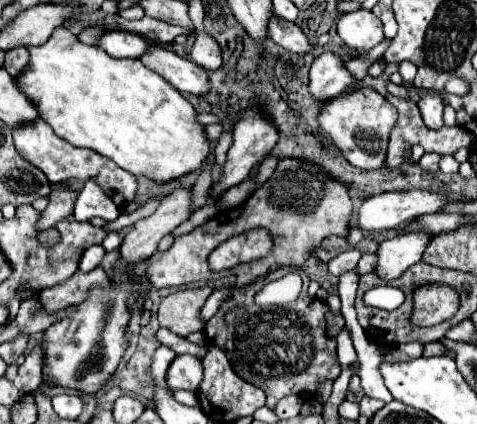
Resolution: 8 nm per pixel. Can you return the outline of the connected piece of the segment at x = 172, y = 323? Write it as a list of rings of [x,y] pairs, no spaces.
[[[203,286],[193,290],[181,290],[165,296],[159,304],[159,324],[179,336],[189,336],[191,332],[201,332],[205,322],[201,318],[201,308],[215,288]]]

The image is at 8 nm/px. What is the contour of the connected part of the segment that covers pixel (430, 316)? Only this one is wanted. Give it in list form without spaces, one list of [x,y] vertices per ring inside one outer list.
[[[421,286],[415,290],[415,324],[435,326],[449,318],[459,308],[459,294],[447,286]]]

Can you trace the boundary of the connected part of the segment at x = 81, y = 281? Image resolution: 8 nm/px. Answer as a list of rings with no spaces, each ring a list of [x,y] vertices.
[[[101,266],[93,268],[91,272],[77,270],[63,284],[45,288],[41,292],[41,304],[48,314],[57,313],[66,307],[79,304],[83,300],[83,296],[87,294],[89,286],[95,286],[95,284],[109,284],[109,276]]]

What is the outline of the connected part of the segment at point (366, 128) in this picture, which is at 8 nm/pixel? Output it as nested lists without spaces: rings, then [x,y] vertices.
[[[361,88],[349,94],[341,94],[327,104],[321,104],[321,112],[317,116],[319,126],[327,136],[333,138],[335,146],[341,154],[357,168],[363,170],[379,170],[385,166],[389,132],[397,120],[397,110],[389,104],[381,94],[371,88]]]

